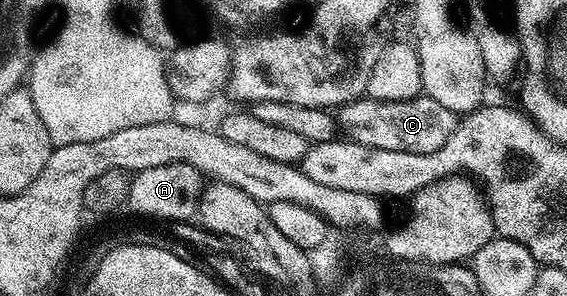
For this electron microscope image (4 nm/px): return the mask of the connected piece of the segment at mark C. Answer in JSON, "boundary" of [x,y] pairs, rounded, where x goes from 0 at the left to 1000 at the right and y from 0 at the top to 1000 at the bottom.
{"boundary":[[[751,321],[720,341],[617,341],[603,358],[596,382],[596,419],[612,432],[610,459],[617,473],[628,476],[631,490],[672,510],[762,517],[792,483],[792,456],[799,456],[806,419],[806,385],[792,375],[792,361],[778,361],[771,334]]]}

